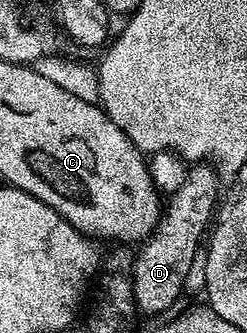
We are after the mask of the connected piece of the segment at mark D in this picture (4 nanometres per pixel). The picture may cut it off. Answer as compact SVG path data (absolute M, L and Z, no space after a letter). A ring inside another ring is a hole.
M193 163L188 166L181 186L168 194L161 220L154 227L152 235L140 242L138 249L141 250L133 257L133 302L142 314L161 313L180 299L185 289L185 280L193 269L197 248L200 245L202 248L203 238L219 208L221 185L222 178L218 177L214 166Z

